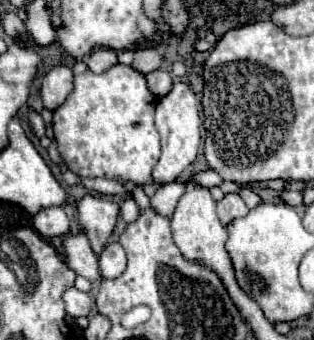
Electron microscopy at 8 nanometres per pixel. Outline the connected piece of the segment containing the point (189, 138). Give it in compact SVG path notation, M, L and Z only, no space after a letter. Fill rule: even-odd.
M175 81L171 91L157 103L155 127L161 135L161 159L153 169L155 183L187 182L198 172L210 169L200 150L203 124L197 109L197 97L187 81Z

